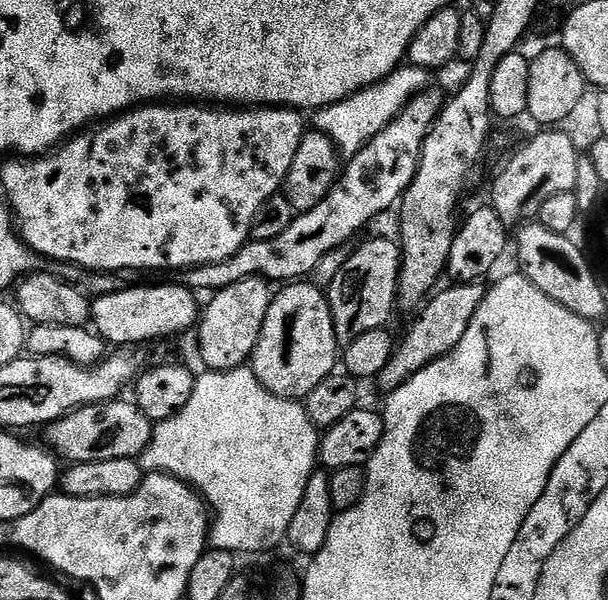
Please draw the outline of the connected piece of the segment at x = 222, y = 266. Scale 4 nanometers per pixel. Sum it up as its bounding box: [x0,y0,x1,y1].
[182,88,445,292]

